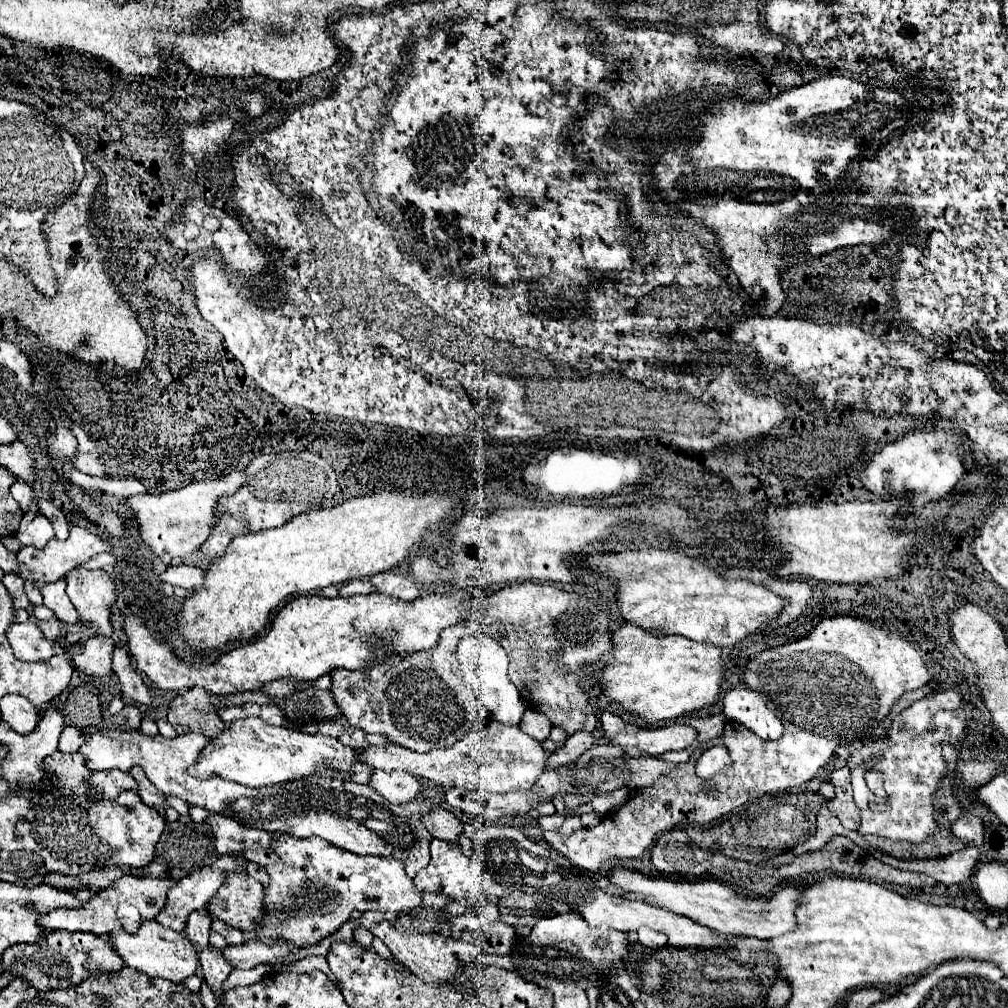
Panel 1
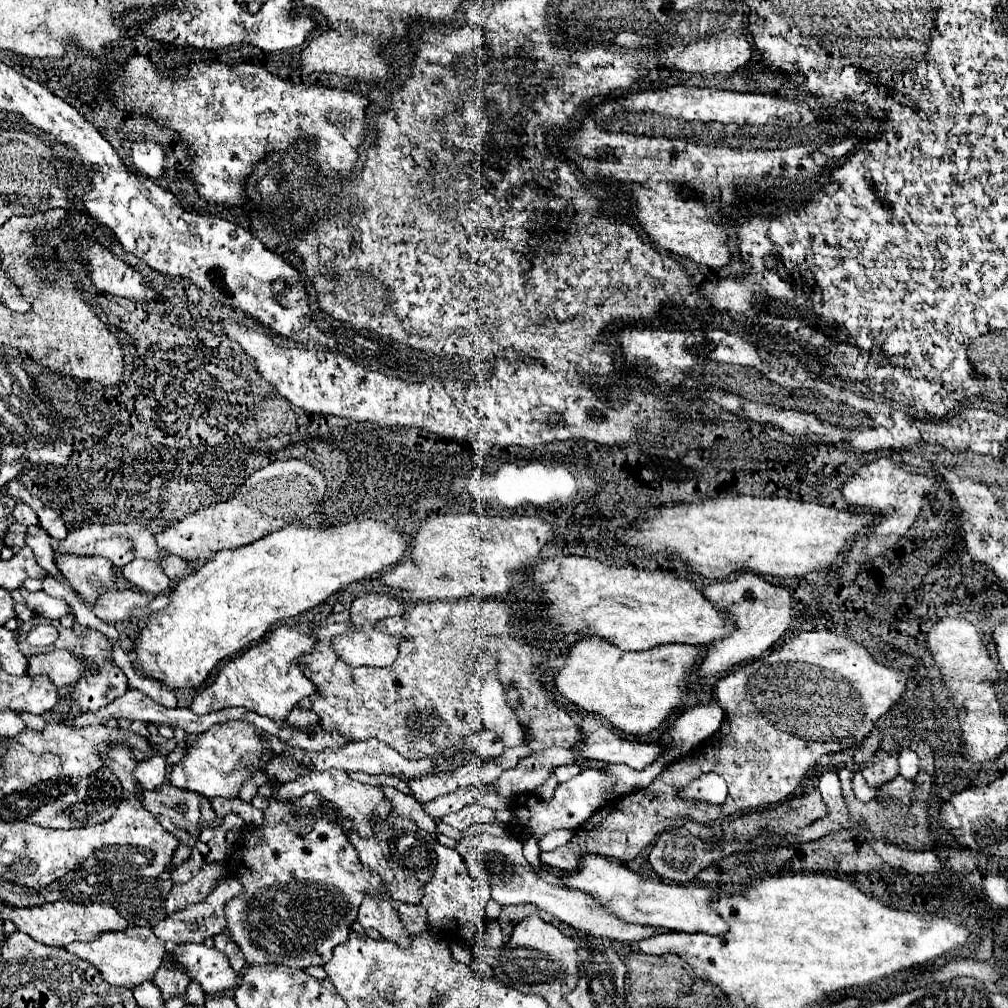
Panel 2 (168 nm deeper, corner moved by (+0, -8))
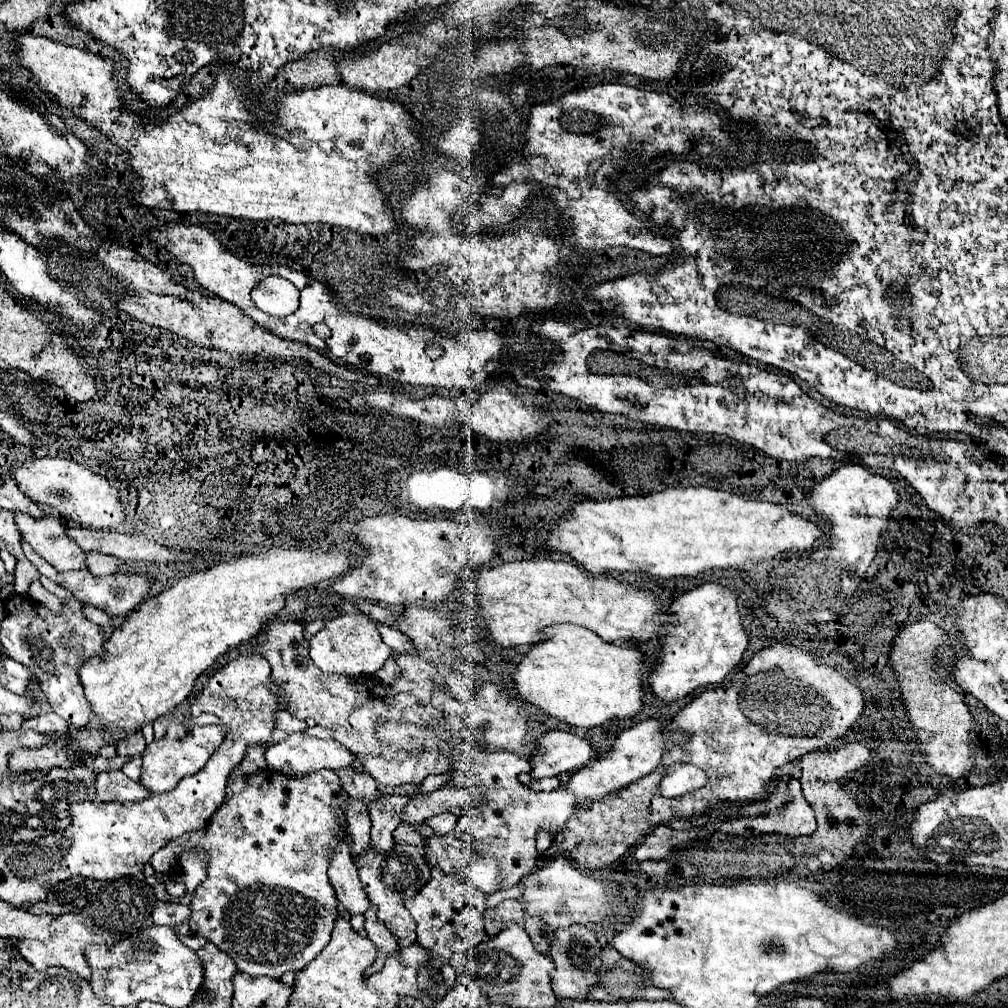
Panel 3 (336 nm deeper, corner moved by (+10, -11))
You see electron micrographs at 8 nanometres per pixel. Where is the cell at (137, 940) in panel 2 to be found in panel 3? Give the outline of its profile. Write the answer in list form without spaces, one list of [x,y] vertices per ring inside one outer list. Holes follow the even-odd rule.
[[[61,914],[55,924],[53,924],[53,934],[51,940],[41,942],[41,940],[19,940],[15,942],[15,946],[19,948],[21,956],[33,964],[33,968],[37,970],[47,970],[49,966],[63,966],[71,972],[77,972],[81,978],[89,980],[91,972],[89,972],[89,962],[85,960],[85,948],[89,944],[107,944],[113,946],[117,942],[117,938],[113,934],[109,934],[103,928],[97,928],[87,916],[83,914]]]

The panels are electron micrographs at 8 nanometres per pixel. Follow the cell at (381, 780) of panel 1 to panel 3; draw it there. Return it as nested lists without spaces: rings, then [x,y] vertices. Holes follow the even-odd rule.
[[[233,770],[233,774],[237,776],[233,782],[231,782],[231,798],[211,816],[209,824],[197,832],[191,832],[191,834],[185,834],[181,838],[177,838],[164,848],[156,852],[151,858],[151,866],[155,872],[170,874],[177,871],[177,862],[179,856],[183,852],[192,852],[195,846],[203,848],[209,852],[209,876],[203,884],[197,886],[195,890],[195,896],[193,896],[193,902],[191,902],[191,908],[193,908],[193,920],[189,920],[189,926],[191,926],[191,932],[197,934],[197,936],[205,936],[207,940],[213,940],[213,944],[227,952],[237,968],[241,972],[247,972],[251,976],[273,976],[273,978],[281,978],[285,972],[293,970],[293,972],[299,972],[301,968],[305,968],[307,964],[311,964],[315,960],[315,956],[327,946],[329,938],[331,938],[331,932],[333,932],[333,926],[335,926],[335,920],[339,916],[339,900],[337,900],[337,894],[333,892],[333,886],[329,882],[329,876],[327,876],[327,868],[329,868],[329,854],[337,852],[337,848],[341,848],[341,844],[345,842],[347,846],[352,847],[351,834],[349,834],[349,824],[347,824],[347,800],[345,796],[341,794],[341,780],[339,776],[333,772],[333,770],[321,770],[321,772],[313,772],[313,774],[307,774],[303,778],[287,778],[285,774],[281,772],[275,772],[275,770],[261,770],[261,772],[253,772],[253,774],[239,774]]]

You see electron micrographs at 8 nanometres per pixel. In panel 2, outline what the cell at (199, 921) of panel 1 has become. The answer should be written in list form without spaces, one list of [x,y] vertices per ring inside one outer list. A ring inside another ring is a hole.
[[[173,963],[173,965],[161,965],[159,971],[155,971],[155,977],[151,979],[155,987],[159,987],[163,999],[171,999],[175,995],[183,995],[189,985],[189,977],[183,975],[183,971]]]

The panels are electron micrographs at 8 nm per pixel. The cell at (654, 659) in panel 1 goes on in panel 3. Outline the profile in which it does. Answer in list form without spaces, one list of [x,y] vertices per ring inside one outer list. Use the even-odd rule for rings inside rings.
[[[551,626],[545,628],[547,640],[537,642],[523,662],[517,666],[513,680],[521,696],[535,704],[545,714],[551,714],[575,728],[595,728],[611,720],[631,720],[643,708],[645,690],[641,686],[641,650],[635,646],[615,646],[601,640],[595,632],[579,626]]]

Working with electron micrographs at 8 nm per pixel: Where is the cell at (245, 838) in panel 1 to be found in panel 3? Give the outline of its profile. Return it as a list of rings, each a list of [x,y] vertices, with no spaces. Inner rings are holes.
[[[121,770],[97,774],[95,788],[97,788],[97,800],[101,802],[129,804],[129,802],[141,802],[151,796],[151,792],[145,790],[141,782],[127,778]]]

